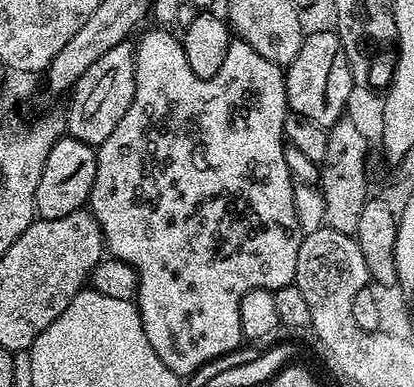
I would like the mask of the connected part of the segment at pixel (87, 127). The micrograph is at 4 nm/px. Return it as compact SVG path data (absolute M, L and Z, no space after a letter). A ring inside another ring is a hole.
M130 43L113 46L81 74L75 87L69 93L71 101L65 111L66 135L77 138L81 142L92 146L98 146L109 138L117 122L125 116L125 110L129 110L129 102L133 100L135 89L135 49Z

